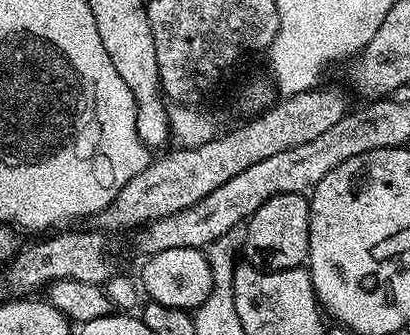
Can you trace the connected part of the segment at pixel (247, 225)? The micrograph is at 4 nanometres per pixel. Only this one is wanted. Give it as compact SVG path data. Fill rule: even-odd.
M280 194L266 200L244 223L244 261L266 272L290 272L296 266L304 267L309 257L309 204L310 199L305 194Z

